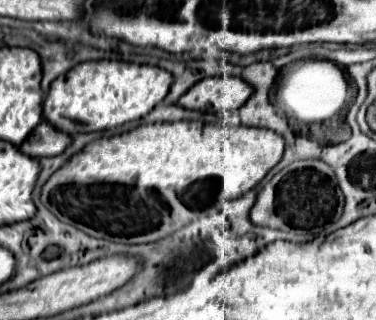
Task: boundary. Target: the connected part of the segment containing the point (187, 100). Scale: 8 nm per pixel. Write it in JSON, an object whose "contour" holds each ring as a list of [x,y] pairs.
{"contour":[[[208,77],[190,87],[180,99],[178,105],[184,109],[198,111],[236,111],[250,99],[252,87],[236,77]]]}

